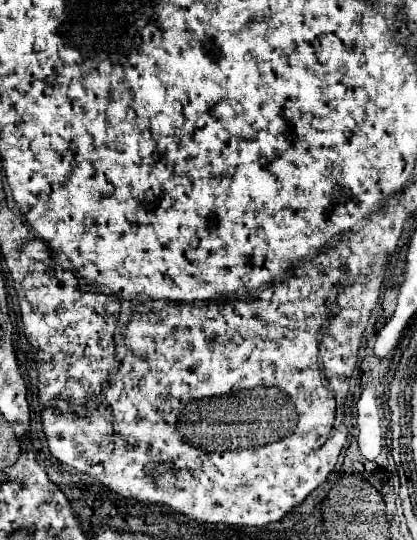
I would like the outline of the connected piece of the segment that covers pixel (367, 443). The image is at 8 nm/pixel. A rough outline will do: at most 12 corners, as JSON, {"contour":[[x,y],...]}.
{"contour":[[367,387],[357,401],[357,443],[373,461],[387,429],[379,397]]}

